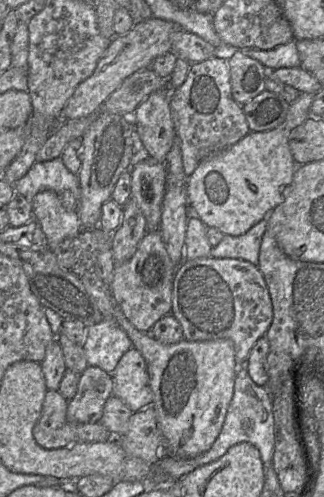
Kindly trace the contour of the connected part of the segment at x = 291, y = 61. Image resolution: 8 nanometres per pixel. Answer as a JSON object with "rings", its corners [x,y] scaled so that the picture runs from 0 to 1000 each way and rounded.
{"rings":[[[910,78],[827,101],[781,95],[738,97],[738,101],[756,111],[796,121],[821,139],[849,141],[929,133]]]}

